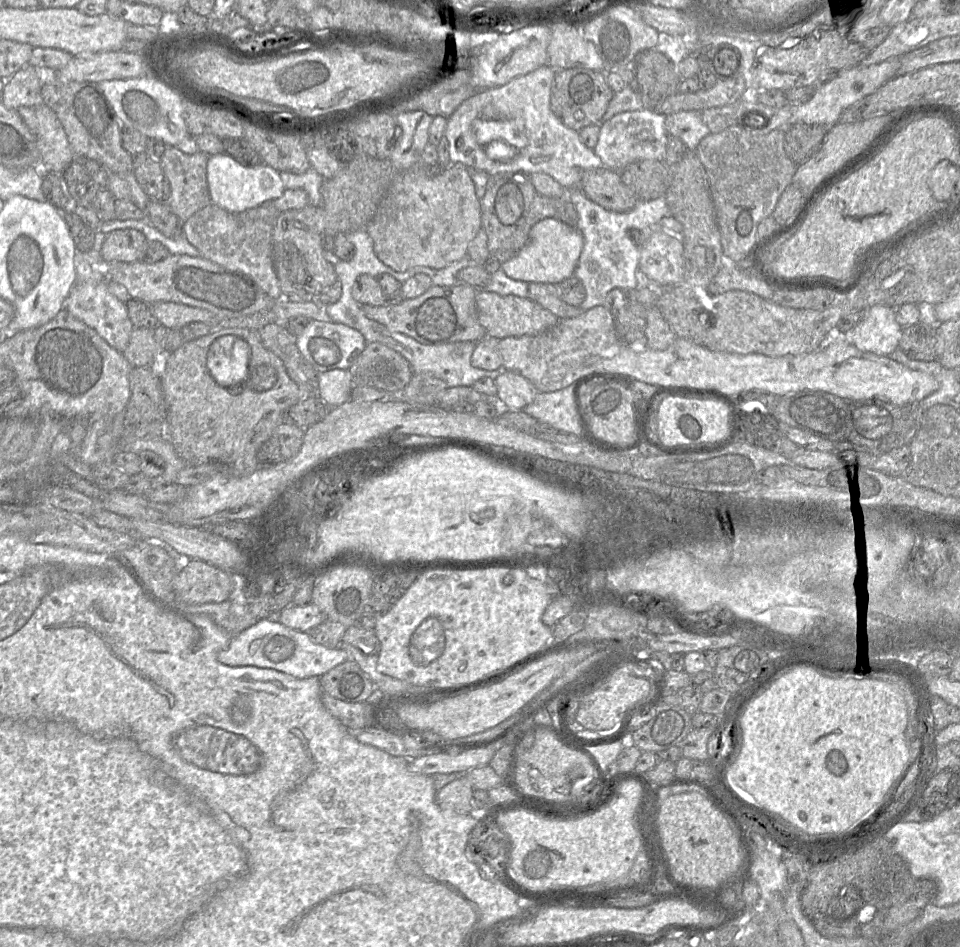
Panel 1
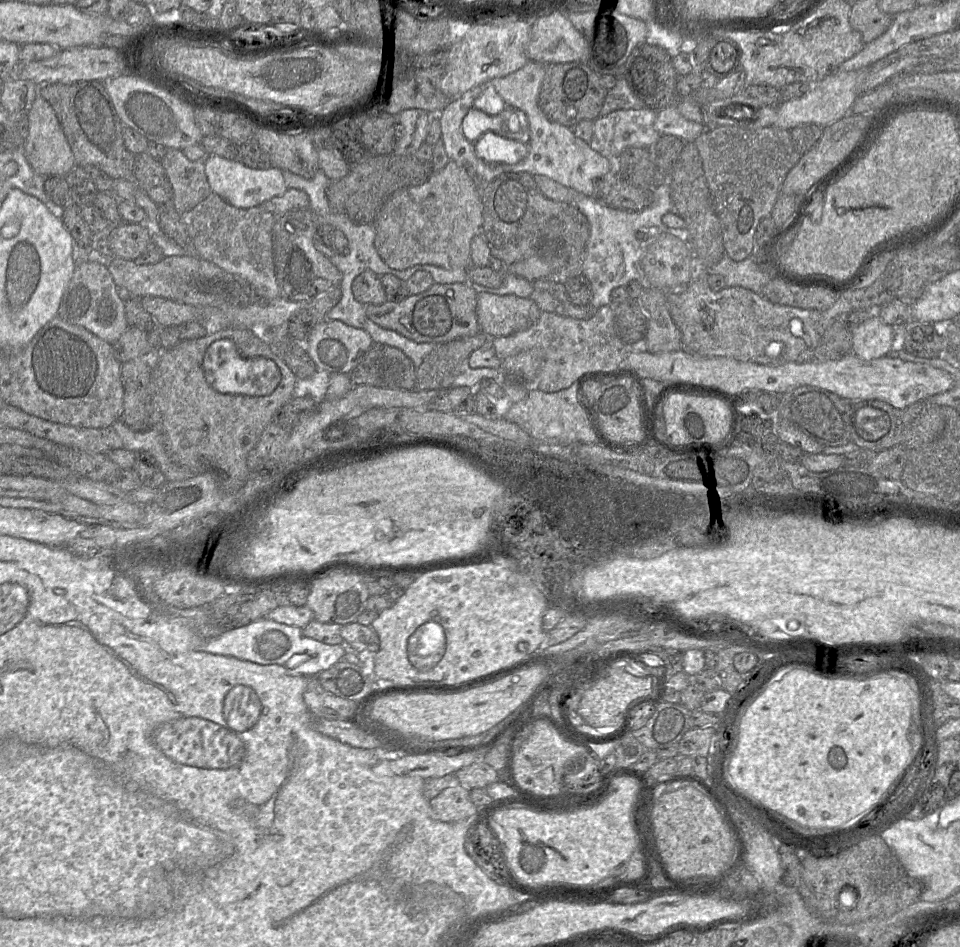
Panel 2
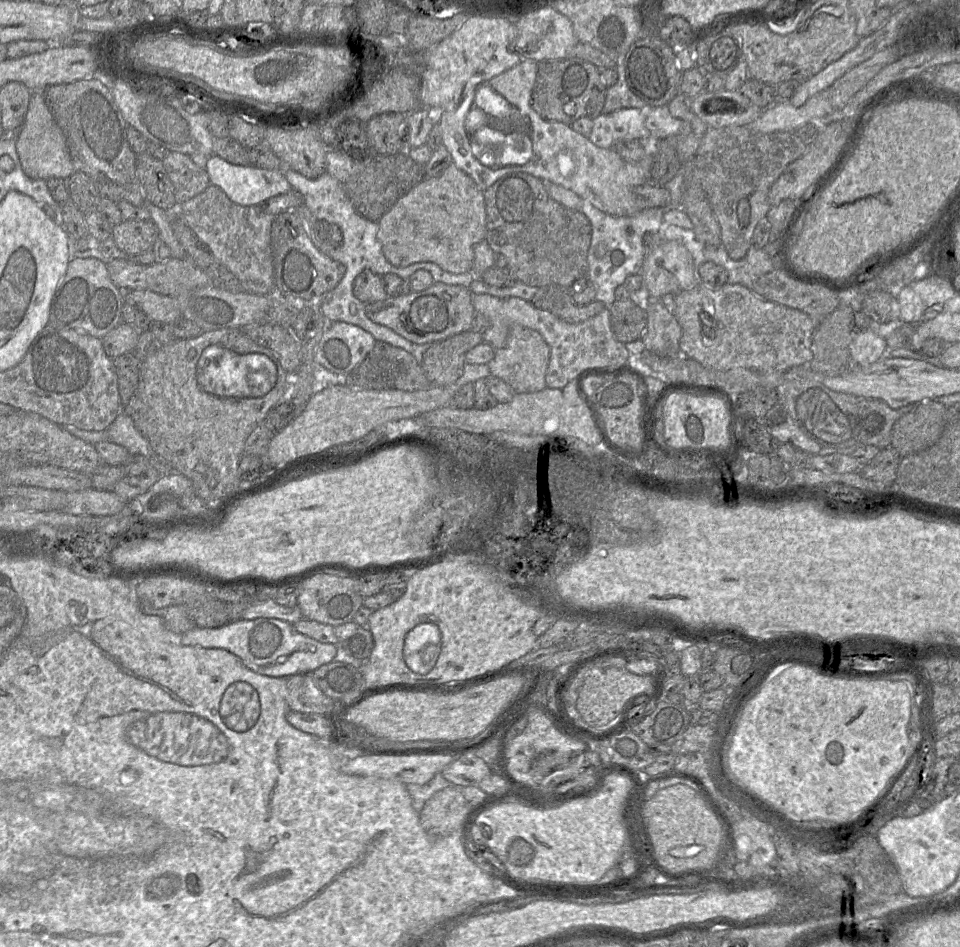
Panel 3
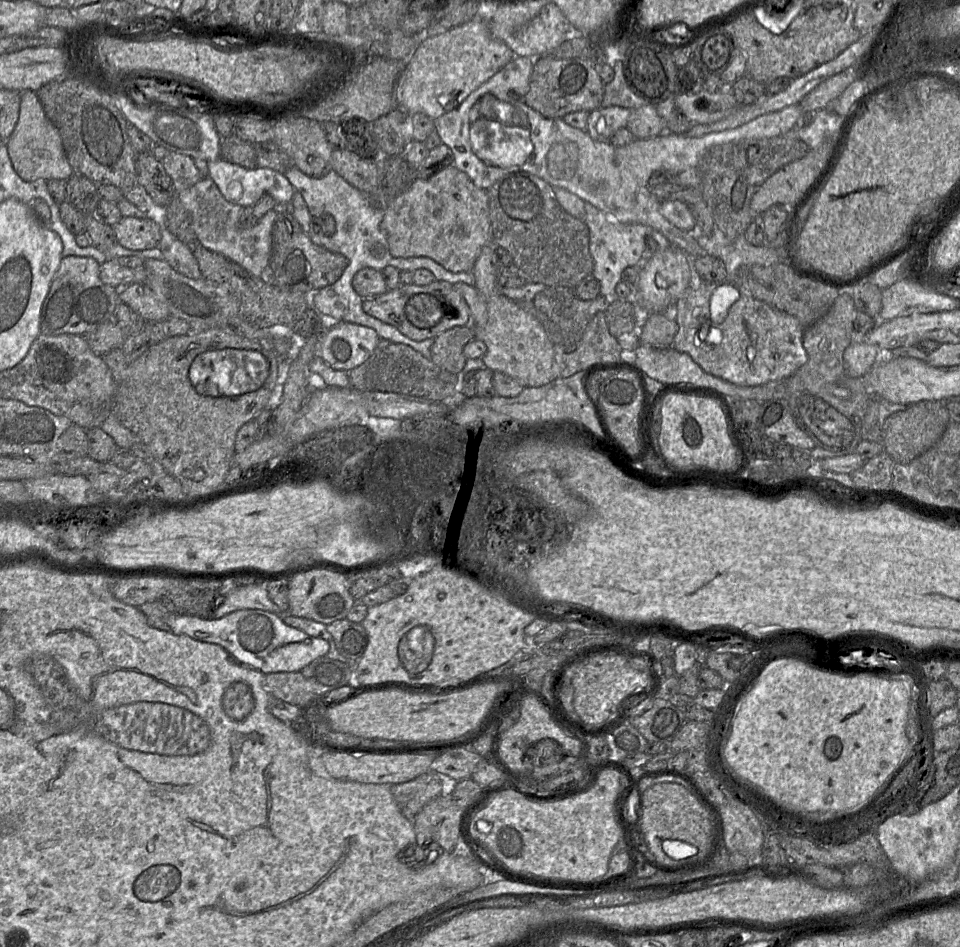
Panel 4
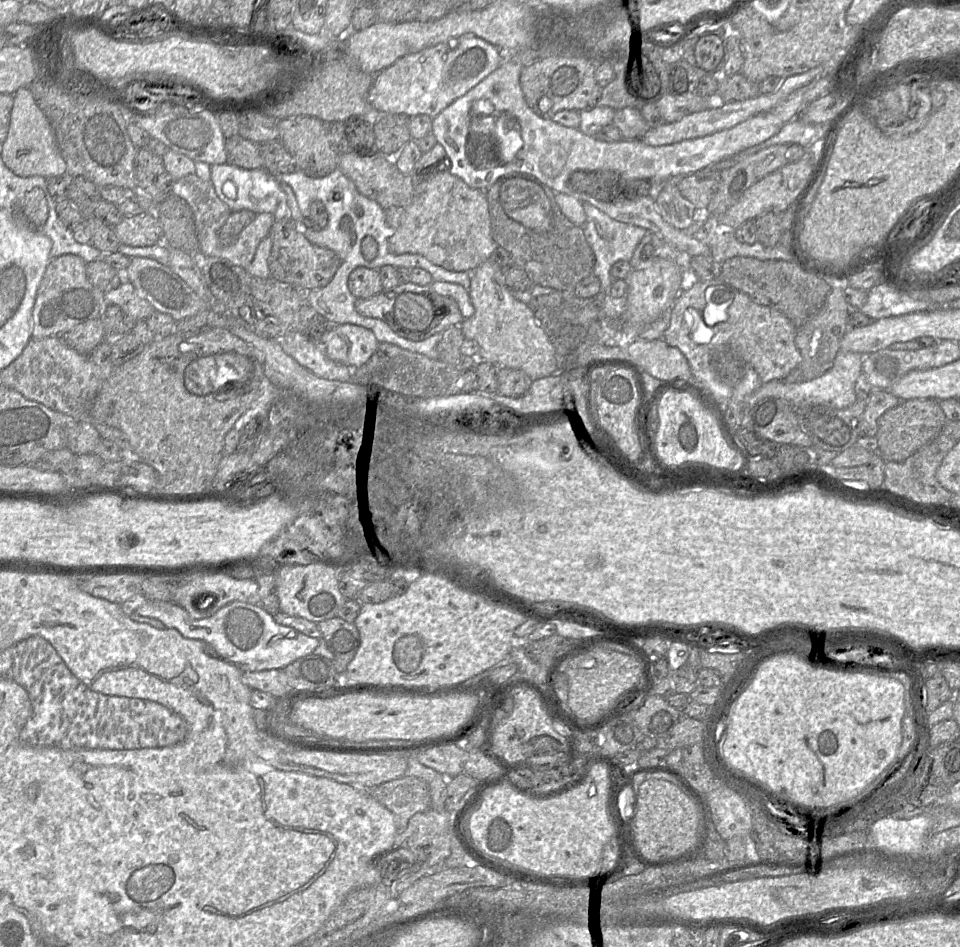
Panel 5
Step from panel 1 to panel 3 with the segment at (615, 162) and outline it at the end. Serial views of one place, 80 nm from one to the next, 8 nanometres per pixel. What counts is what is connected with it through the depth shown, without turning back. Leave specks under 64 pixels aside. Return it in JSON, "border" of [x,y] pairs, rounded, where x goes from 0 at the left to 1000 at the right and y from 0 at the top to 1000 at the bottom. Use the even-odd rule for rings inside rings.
{"border":[[[648,114],[618,126],[613,147],[626,156],[639,156],[649,147],[676,148],[677,140],[672,133],[672,116]]]}

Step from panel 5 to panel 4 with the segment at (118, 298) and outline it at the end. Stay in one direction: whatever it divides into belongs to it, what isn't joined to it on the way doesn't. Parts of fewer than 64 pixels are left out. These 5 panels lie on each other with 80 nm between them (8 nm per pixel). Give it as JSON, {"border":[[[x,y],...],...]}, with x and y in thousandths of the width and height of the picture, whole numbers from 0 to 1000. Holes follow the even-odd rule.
{"border":[[[151,300],[134,301],[124,315],[152,339],[169,339],[177,333],[174,323]]]}

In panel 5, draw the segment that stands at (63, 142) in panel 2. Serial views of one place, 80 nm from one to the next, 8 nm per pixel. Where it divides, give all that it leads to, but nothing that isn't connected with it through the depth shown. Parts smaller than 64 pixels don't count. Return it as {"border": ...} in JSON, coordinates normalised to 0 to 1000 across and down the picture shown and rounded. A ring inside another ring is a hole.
{"border":[[[21,92],[14,99],[8,141],[1,152],[4,173],[18,186],[45,186],[47,188],[69,185],[69,172],[58,149],[56,137],[40,113],[30,92]]]}

